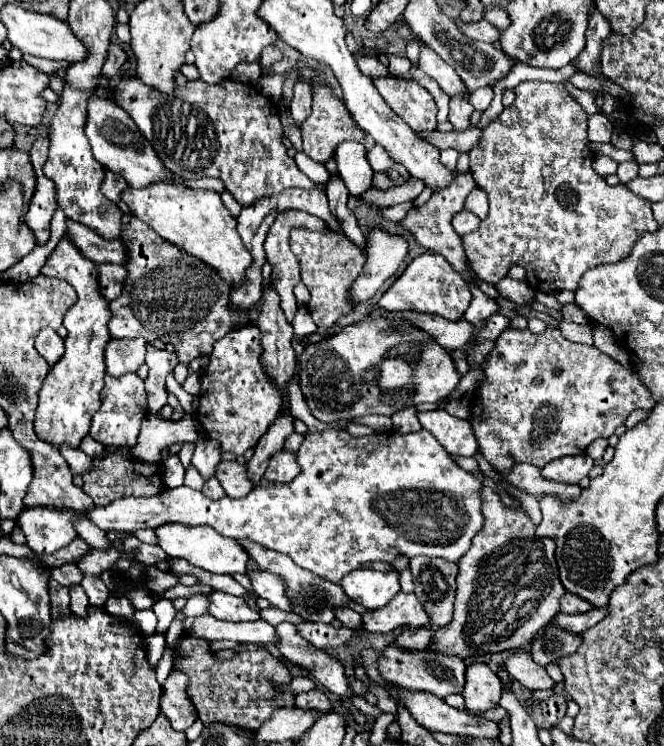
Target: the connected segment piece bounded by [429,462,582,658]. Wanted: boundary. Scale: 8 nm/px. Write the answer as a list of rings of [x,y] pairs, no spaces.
[[[517,462],[509,474],[501,476],[501,482],[485,476],[483,470],[475,470],[473,474],[483,486],[483,530],[473,538],[471,548],[457,562],[459,574],[453,620],[435,630],[435,642],[429,646],[431,650],[457,654],[461,658],[527,646],[533,640],[533,634],[555,618],[559,612],[559,600],[565,594],[555,562],[555,544],[551,538],[537,538],[537,526],[515,496],[511,496],[517,502],[515,508],[507,508],[501,502],[501,494],[509,494],[503,484],[531,494],[535,500],[555,496],[565,504],[575,502],[582,490],[579,486],[549,482],[541,476],[539,466],[529,466],[527,462]]]

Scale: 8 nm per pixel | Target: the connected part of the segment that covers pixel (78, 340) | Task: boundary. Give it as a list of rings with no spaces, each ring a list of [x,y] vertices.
[[[65,236],[61,238],[55,252],[47,258],[41,274],[69,282],[75,288],[79,300],[67,310],[63,320],[63,326],[69,332],[65,338],[65,354],[49,370],[43,390],[39,392],[35,432],[41,440],[53,446],[67,442],[69,446],[77,448],[81,438],[89,434],[89,422],[101,404],[99,392],[103,390],[105,378],[105,346],[109,344],[109,300],[101,294],[101,284],[97,282],[97,264],[89,262],[89,258],[85,258],[81,250],[77,250],[77,246],[73,246],[73,242],[69,242]]]

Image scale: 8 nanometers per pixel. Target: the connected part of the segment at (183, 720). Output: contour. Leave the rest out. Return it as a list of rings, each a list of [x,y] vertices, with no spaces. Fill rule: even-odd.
[[[173,670],[163,684],[163,712],[175,730],[187,730],[197,720],[197,710],[193,702],[189,702],[187,686],[189,678],[179,670]]]

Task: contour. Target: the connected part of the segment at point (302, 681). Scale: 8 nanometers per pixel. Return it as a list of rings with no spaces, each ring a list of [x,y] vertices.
[[[293,678],[289,686],[277,686],[277,690],[293,690],[293,694],[308,692],[309,688],[315,688],[315,682],[311,682],[309,678]]]

